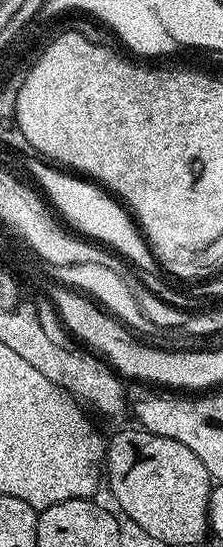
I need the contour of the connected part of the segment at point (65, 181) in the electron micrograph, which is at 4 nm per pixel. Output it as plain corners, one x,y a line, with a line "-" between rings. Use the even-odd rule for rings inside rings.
28,161
28,164
31,165
31,173
35,173
34,184
36,186
47,185
51,197
55,197
59,205
63,205
63,213
67,213
67,217
71,217
75,225
83,225
87,233
96,234
98,238
102,238
105,243
111,245
116,254
122,255
128,262
131,260
133,264
140,265
143,269
154,270
156,268
156,260
147,258
147,252
151,248
147,246
142,232
137,228
131,210
115,197
103,197
103,193
99,193
97,187
87,189
87,184
83,185
83,181
79,181
79,173
87,173
86,169
73,167
73,165
65,167
61,163
57,169
49,171
35,161

